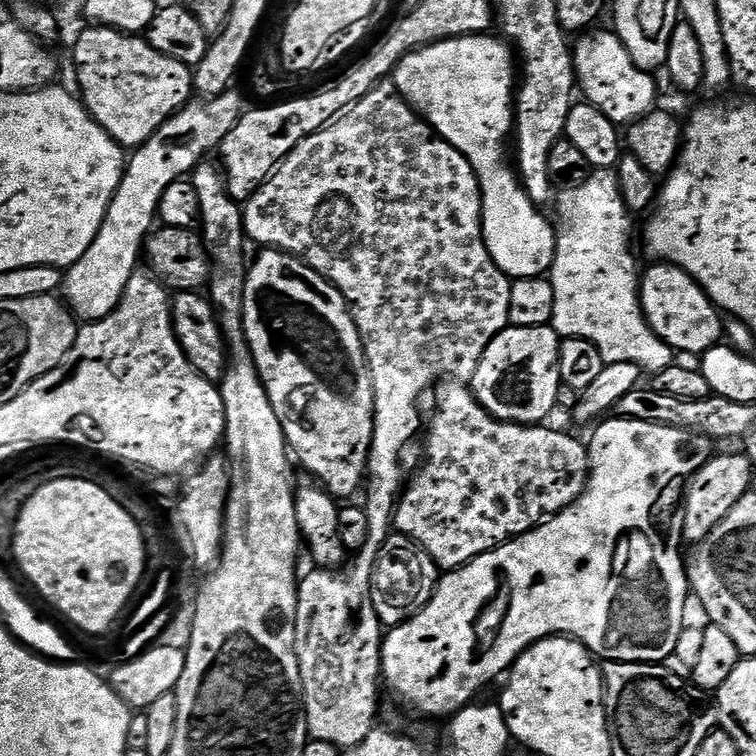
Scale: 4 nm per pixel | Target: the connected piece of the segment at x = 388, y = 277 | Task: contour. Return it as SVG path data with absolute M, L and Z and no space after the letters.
M381 82L375 88L370 90L370 94L366 94L360 101L353 104L351 108L342 116L337 116L332 123L327 124L322 130L318 130L314 134L310 134L302 142L298 142L298 146L294 146L294 150L290 150L290 154L281 162L272 175L248 197L246 203L242 208L244 214L244 234L249 241L252 240L256 246L263 246L264 248L278 248L281 252L289 252L291 256L297 256L299 260L303 260L305 264L310 265L314 270L318 270L318 274L322 274L335 288L343 294L344 300L348 304L348 311L352 313L356 329L360 335L360 340L364 343L364 356L368 360L368 372L372 375L372 389L374 390L374 406L376 407L374 419L372 422L372 451L368 457L366 465L367 471L370 473L370 479L366 484L366 492L368 488L368 504L366 503L366 511L368 514L368 521L370 522L370 534L366 538L366 546L362 546L362 550L358 550L354 555L341 567L339 570L312 570L308 577L299 581L296 590L296 653L298 654L298 666L302 674L302 694L304 695L304 717L308 723L308 734L311 739L321 740L322 742L330 742L336 748L347 750L358 746L366 738L366 734L370 734L373 728L377 727L378 720L376 720L376 699L380 696L380 688L382 689L382 673L380 671L380 651L384 649L384 638L386 635L385 629L380 623L378 614L374 610L374 602L372 601L372 571L376 565L378 554L382 550L382 546L388 541L390 535L390 525L394 520L394 509L398 503L398 495L402 490L402 485L405 483L406 475L399 468L400 451L415 438L416 435L421 435L422 424L420 428L420 412L416 407L420 404L420 399L424 396L424 391L428 387L431 389L437 382L443 381L445 378L455 378L457 381L464 382L472 377L474 370L478 370L478 362L482 358L482 354L486 350L486 346L490 346L490 342L494 342L494 338L504 328L509 327L508 315L510 314L510 290L512 289L512 280L501 270L494 262L494 258L490 258L490 250L484 241L484 223L482 222L482 196L480 195L480 183L476 177L476 171L473 170L472 164L462 155L458 150L454 150L454 146L450 146L450 142L446 142L442 137L433 132L432 127L428 125L418 115L415 108L399 95L396 90L395 83Z

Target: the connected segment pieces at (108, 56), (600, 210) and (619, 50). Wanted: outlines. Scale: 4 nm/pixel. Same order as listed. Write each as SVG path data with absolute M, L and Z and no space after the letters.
M99 26L85 27L85 32L81 34L76 40L76 49L73 50L72 56L76 59L76 80L80 83L79 95L84 101L85 108L88 109L88 113L102 125L107 132L110 133L114 139L121 144L125 149L135 150L140 145L147 142L153 134L162 126L169 118L179 112L186 104L193 99L194 96L194 72L189 65L178 62L174 58L170 58L166 54L162 54L155 48L154 45L148 43L147 39L140 34L129 34L127 32L119 32L113 28L102 28Z
M596 170L584 177L583 180L559 189L560 197L556 200L556 208L560 211L560 224L558 235L556 237L556 257L552 260L550 269L550 279L554 286L554 314L552 315L551 326L562 338L571 338L574 340L585 340L594 346L598 346L598 354L602 354L605 364L617 364L618 362L630 362L636 364L645 373L664 372L674 364L674 349L655 332L648 324L644 316L643 306L640 303L641 273L636 272L636 260L632 257L632 220L628 217L630 211L622 191L622 181L615 171Z
M589 31L587 34L581 35L580 41L574 44L574 63L576 66L576 83L579 91L584 91L583 99L587 103L593 104L598 110L602 110L602 114L606 114L606 118L610 118L612 123L617 126L627 126L633 120L638 120L642 116L648 115L653 111L656 100L656 76L651 72L643 72L637 64L630 58L630 54L626 50L626 46L620 41L620 37L615 31L596 32Z

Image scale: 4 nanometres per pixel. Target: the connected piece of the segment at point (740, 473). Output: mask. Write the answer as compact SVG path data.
M713 455L698 471L690 477L686 484L686 491L682 497L682 536L689 545L700 544L717 528L734 510L734 506L753 487L753 461L747 455L719 456Z

